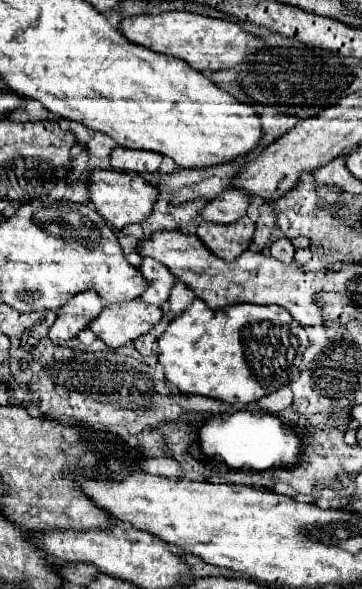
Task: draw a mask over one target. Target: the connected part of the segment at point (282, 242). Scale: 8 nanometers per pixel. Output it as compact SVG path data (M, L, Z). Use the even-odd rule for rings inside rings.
M279 238L279 240L273 242L271 248L269 248L269 256L277 258L277 260L281 260L281 262L287 262L287 264L293 262L293 252L295 252L295 248L293 248L293 244L291 244L289 238Z

